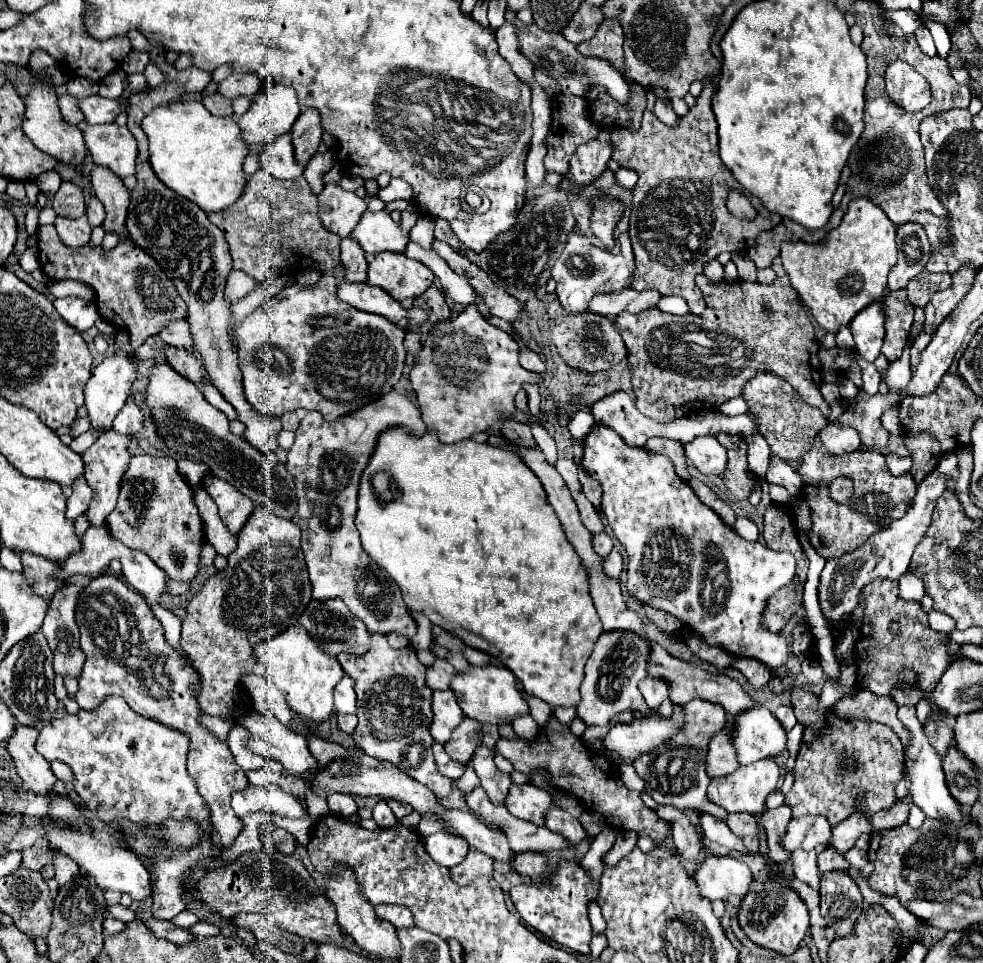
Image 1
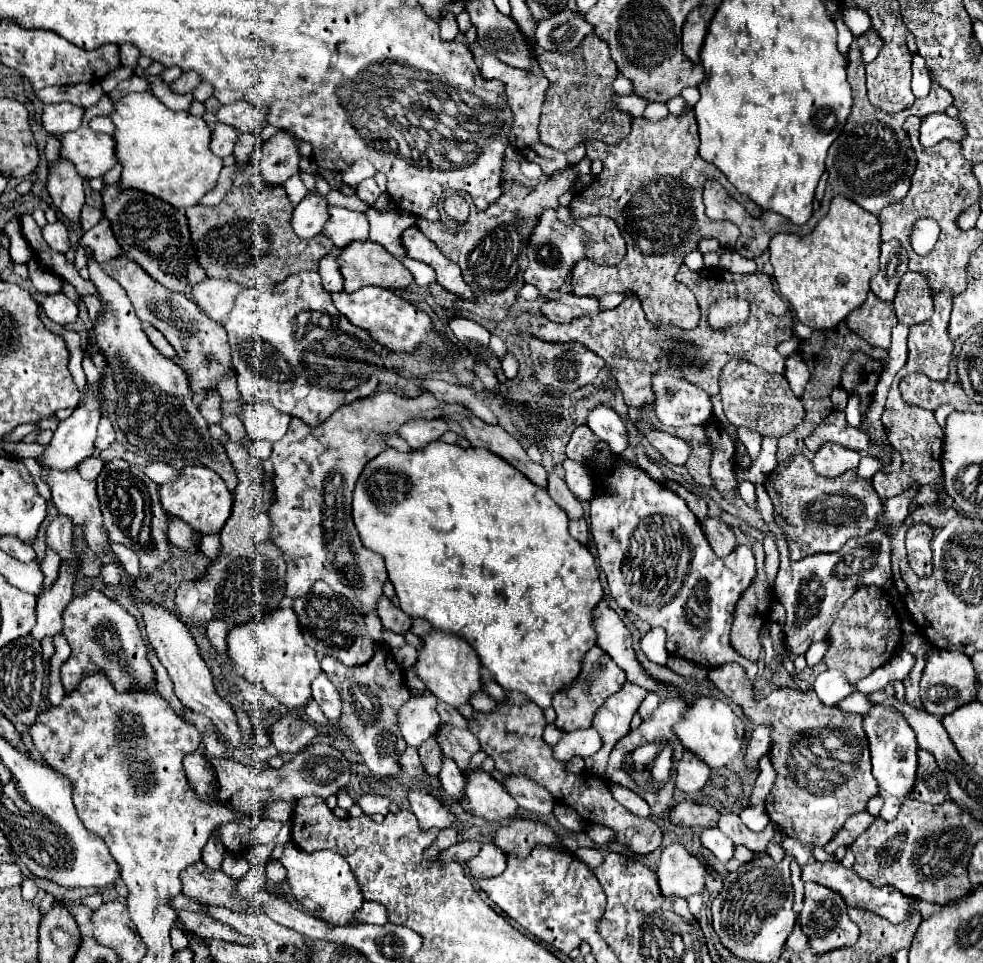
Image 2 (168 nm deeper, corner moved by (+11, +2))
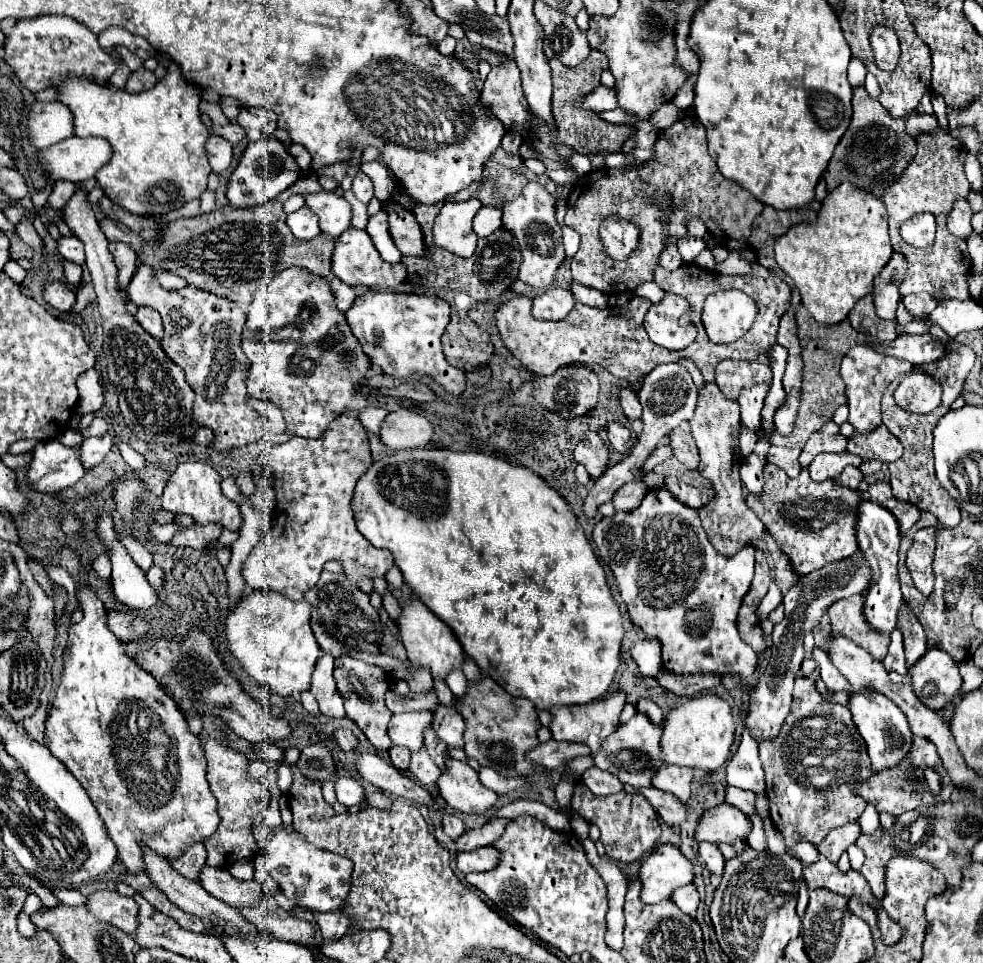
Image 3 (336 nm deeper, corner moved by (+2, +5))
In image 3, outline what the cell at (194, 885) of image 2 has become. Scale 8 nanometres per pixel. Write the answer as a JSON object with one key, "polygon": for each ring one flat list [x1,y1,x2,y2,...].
{"polygon":[[195,843,195,845,191,845,191,847,185,851,185,855,183,855,181,859,173,861,171,865,173,865,173,869,179,871,183,877,197,881,197,875,201,875,201,867,205,867,205,855,207,855,207,851,205,851,203,843]]}

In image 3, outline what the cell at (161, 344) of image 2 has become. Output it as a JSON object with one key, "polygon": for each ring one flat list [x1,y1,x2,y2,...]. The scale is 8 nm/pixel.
{"polygon":[[139,307,137,309,137,321,143,325,147,333,151,333,155,339,161,339,163,335,163,325,161,325,161,315,157,315,155,309,151,307]]}

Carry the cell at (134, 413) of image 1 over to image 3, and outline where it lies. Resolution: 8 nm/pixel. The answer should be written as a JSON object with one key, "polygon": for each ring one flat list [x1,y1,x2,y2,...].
{"polygon":[[107,431,105,435,99,435,99,437,87,439,83,443,83,447,81,447,81,457,83,457,81,463,83,463,83,467,91,469,91,467,99,465,105,459,105,455,109,453,113,441,115,441,115,437,113,437,111,431]]}

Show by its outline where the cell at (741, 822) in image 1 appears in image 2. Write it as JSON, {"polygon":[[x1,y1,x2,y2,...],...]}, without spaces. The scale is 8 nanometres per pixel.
{"polygon":[[678,802,670,808,670,822,674,826,692,826,692,828,714,828,718,810,708,804,694,802]]}

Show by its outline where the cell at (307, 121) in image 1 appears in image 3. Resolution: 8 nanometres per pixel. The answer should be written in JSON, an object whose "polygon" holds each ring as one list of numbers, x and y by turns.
{"polygon":[[261,139,261,141,251,141,237,165,237,169,231,175,229,189,227,189,227,199,229,205,233,207,253,207,267,203,275,199,279,193,289,189,301,175,301,169,297,161,291,157,289,149,285,143,279,139]]}

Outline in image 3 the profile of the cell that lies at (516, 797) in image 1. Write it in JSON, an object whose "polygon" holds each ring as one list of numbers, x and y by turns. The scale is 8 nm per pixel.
{"polygon":[[449,759,447,771,441,773,437,787,447,805,463,813,487,813,499,801,499,795,489,791,479,781,477,771,471,769,465,761]]}

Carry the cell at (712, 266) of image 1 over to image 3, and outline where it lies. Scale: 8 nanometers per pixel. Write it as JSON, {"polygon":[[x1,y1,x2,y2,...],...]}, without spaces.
{"polygon":[[685,235,685,237,677,243,677,249,679,249,679,253,681,253,683,261,693,263,693,259,695,259,703,249,707,249,707,243,705,243,703,239,699,239,699,237]]}

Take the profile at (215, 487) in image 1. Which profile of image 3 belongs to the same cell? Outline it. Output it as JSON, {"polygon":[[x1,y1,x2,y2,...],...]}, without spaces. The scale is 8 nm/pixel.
{"polygon":[[181,463,175,473,169,477,165,491,163,491,163,509,171,511,175,515,179,513,187,513,195,519,195,523,199,525,207,525,207,523,221,523,225,529,237,531,241,525,241,513,237,503,233,503,231,499,225,499,223,491,221,491,221,477,219,473,207,465,207,463]]}

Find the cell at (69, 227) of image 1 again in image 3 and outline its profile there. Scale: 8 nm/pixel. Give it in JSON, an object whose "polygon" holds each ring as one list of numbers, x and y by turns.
{"polygon":[[61,235,61,239,57,241,59,243,59,253,65,257,65,259,69,259,69,261,73,261,73,263,79,263,79,265,83,265,85,263,85,253,83,253,83,243,75,237,75,235]]}

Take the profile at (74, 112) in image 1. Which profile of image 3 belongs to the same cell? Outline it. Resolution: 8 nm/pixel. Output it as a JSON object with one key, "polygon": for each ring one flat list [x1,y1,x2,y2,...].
{"polygon":[[55,183,53,193,49,195,49,205,53,205,57,211,61,211,73,193,75,193,73,183]]}

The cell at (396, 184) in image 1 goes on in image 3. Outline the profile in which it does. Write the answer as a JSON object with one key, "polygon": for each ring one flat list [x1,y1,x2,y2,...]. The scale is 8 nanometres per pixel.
{"polygon":[[361,171,353,179,353,193,363,203,369,203,373,199,373,181,365,173,361,173]]}

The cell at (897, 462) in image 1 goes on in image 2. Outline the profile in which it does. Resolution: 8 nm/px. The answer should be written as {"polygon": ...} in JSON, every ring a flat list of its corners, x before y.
{"polygon":[[864,456,862,460,860,460,860,464,858,464,858,468,856,468,856,476,858,478,872,478,874,476,874,472,878,470,878,468,882,468,882,460,878,460,878,458,874,458,874,456]]}

